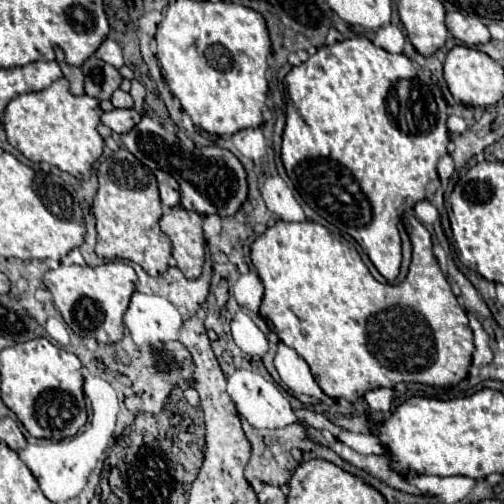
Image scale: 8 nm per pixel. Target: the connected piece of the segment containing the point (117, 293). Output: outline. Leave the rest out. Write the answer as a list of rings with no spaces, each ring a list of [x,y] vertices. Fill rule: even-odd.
[[[79,248],[71,250],[57,269],[45,273],[45,287],[53,293],[53,303],[65,323],[79,337],[93,337],[99,343],[117,343],[123,337],[123,313],[129,307],[137,275],[125,261],[87,265]]]

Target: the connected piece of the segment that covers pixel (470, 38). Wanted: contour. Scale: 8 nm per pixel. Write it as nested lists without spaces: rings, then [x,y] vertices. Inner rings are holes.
[[[447,13],[447,29],[451,35],[459,41],[463,41],[469,47],[487,43],[491,39],[489,29],[481,23],[475,15],[463,15],[463,13]]]

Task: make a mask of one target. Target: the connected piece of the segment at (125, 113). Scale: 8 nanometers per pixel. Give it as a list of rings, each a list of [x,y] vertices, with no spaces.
[[[113,109],[111,113],[103,113],[101,117],[101,123],[119,135],[129,133],[139,121],[141,121],[141,115],[135,109]]]

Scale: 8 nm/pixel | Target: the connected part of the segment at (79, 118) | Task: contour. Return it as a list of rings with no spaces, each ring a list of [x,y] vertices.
[[[61,77],[43,91],[15,97],[5,109],[3,125],[9,143],[27,159],[35,163],[45,161],[61,171],[71,173],[77,179],[89,179],[91,169],[105,147],[103,137],[97,133],[101,113],[99,99],[89,95],[71,95],[69,81]]]

